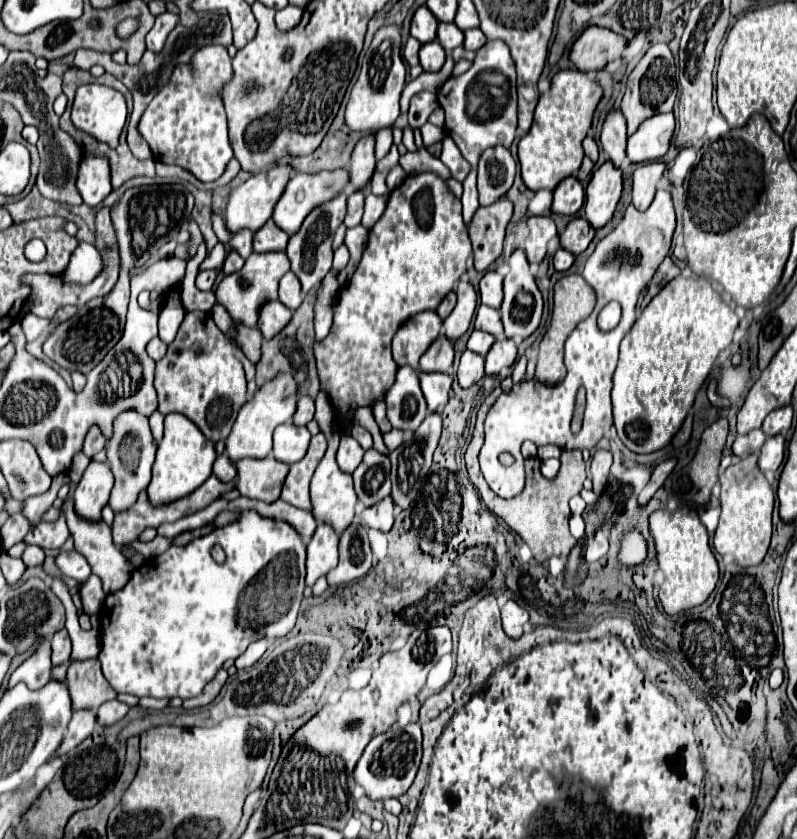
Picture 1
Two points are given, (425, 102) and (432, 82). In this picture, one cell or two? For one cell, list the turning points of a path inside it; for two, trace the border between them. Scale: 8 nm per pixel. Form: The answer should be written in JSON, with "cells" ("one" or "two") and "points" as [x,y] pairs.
{"cells":"two","points":[[408,112],[411,99],[416,94],[422,92],[431,92],[437,94]]}

